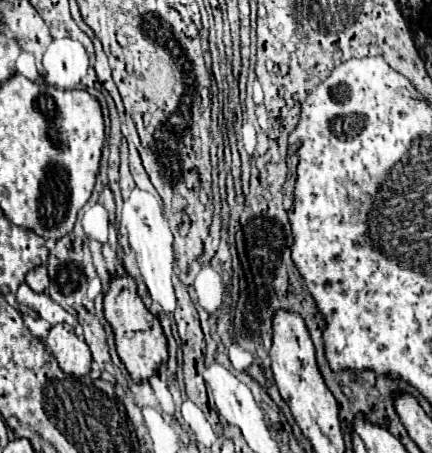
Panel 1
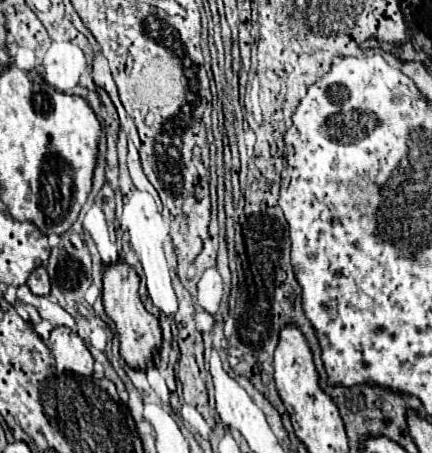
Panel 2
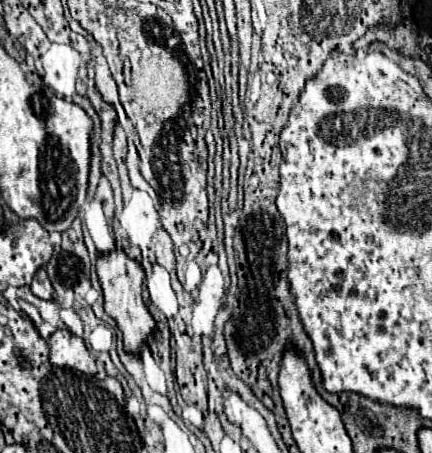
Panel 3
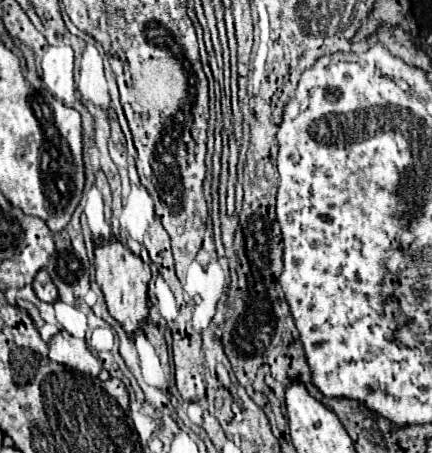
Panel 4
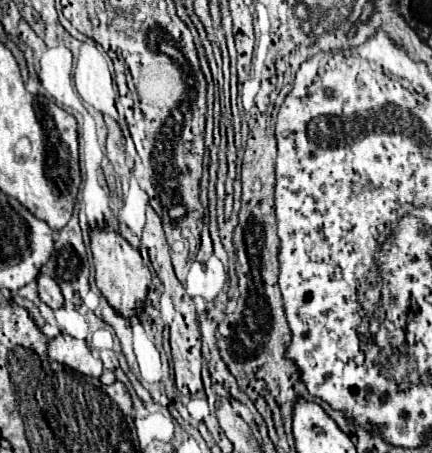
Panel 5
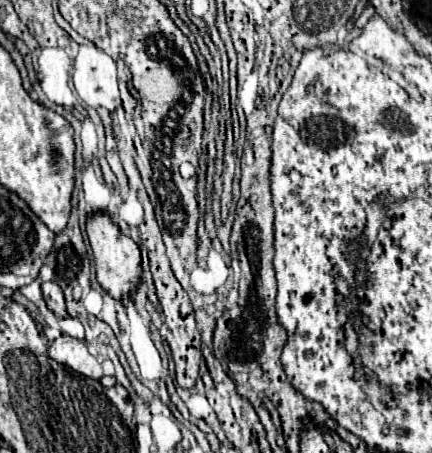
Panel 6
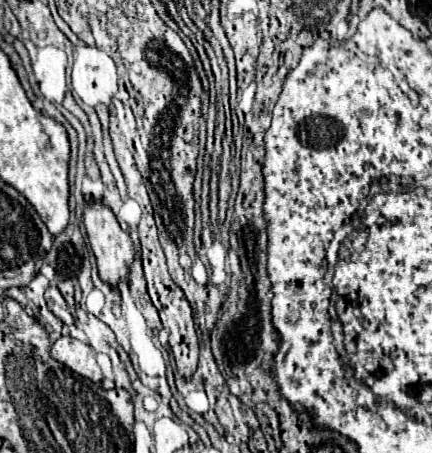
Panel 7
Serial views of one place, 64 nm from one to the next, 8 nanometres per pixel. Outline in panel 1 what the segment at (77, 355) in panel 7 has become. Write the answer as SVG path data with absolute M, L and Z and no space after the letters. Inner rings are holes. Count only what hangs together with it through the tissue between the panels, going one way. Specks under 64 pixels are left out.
M70 324L52 326L46 336L46 342L66 374L74 376L90 374L90 364L92 364L90 350L86 342L74 334L74 328Z

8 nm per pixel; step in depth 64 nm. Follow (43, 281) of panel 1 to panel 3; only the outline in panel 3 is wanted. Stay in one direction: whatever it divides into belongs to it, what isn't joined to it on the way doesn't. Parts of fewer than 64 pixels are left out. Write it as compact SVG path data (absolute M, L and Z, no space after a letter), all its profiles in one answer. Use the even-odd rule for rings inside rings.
M40 268L40 272L36 272L30 288L32 288L32 294L34 294L34 296L38 296L38 298L42 298L42 300L52 300L54 290L52 290L52 284L50 284L48 274L46 274L44 268Z

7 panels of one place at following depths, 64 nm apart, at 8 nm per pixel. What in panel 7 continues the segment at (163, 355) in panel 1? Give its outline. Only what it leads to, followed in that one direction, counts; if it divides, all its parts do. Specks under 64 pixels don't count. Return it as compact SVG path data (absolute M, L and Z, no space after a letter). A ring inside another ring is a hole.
M88 202L84 208L84 228L86 228L88 240L90 240L92 252L96 256L100 280L110 284L112 288L116 288L118 282L128 280L128 270L130 270L130 264L134 262L136 252L134 252L134 244L132 244L130 236L120 228L112 210L108 206L104 206L102 202Z

